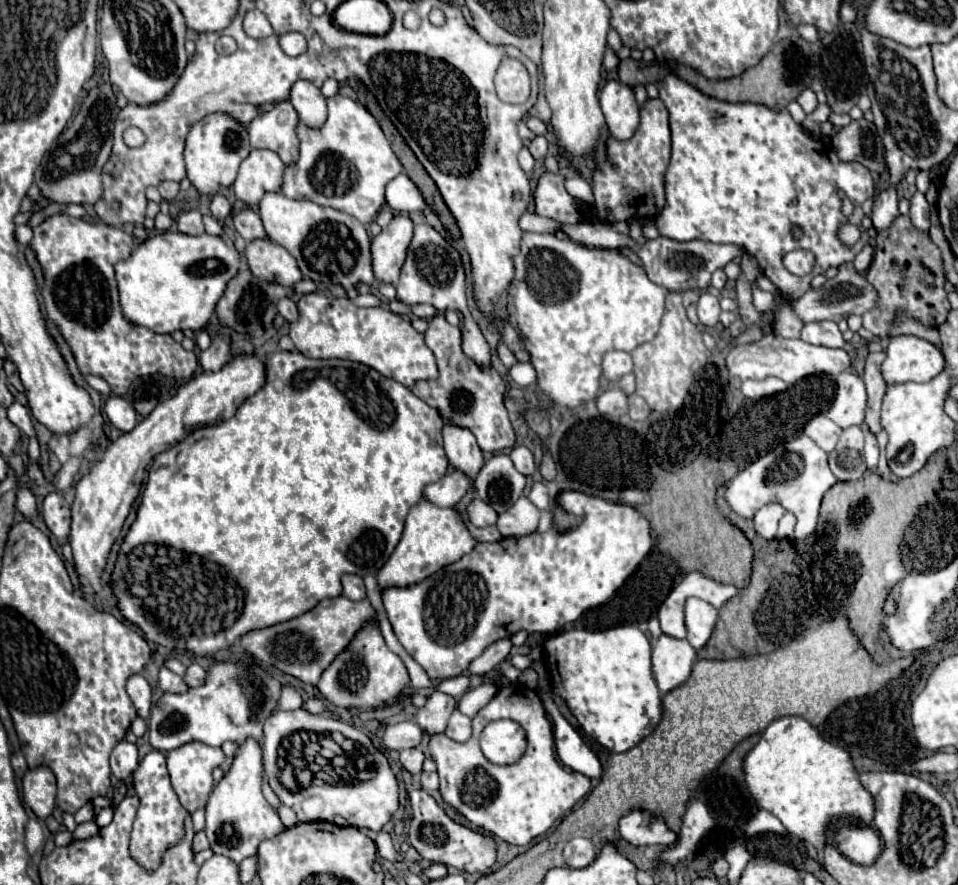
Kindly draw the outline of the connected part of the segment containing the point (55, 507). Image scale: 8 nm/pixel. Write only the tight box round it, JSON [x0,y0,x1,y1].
[43,492,71,546]

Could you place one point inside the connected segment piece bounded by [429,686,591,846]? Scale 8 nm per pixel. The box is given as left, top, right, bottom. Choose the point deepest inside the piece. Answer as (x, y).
(517, 803)

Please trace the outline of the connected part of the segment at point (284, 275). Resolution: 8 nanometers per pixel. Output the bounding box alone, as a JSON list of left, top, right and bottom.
[245,240,301,286]

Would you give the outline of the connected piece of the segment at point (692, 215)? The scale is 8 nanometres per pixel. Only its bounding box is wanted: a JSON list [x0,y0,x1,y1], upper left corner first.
[657,74,875,300]

